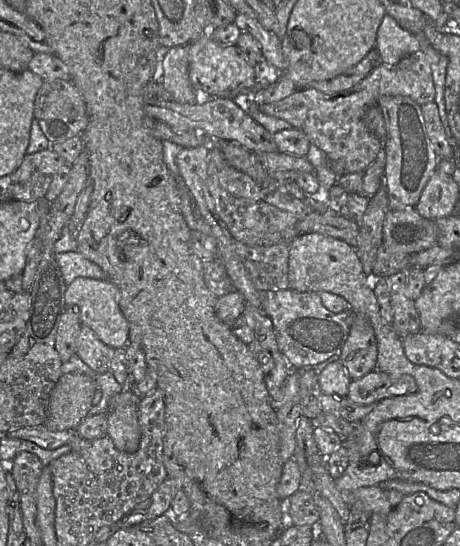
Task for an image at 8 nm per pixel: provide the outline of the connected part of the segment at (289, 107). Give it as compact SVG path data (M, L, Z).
M422 50L405 56L395 65L378 63L366 78L347 91L325 94L315 88L304 88L280 101L258 104L258 108L303 132L329 161L340 162L346 173L364 173L383 149L383 143L367 128L364 116L369 107L386 95L407 96L420 106L435 101L431 67Z

